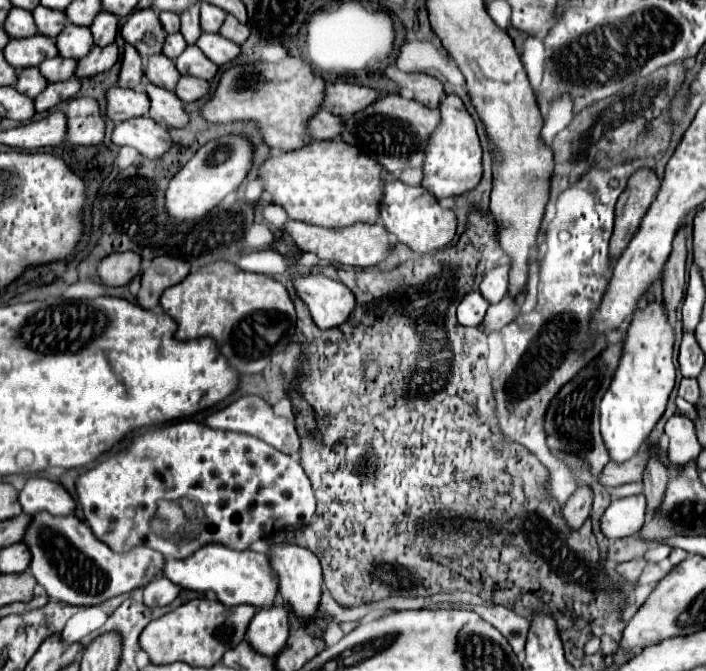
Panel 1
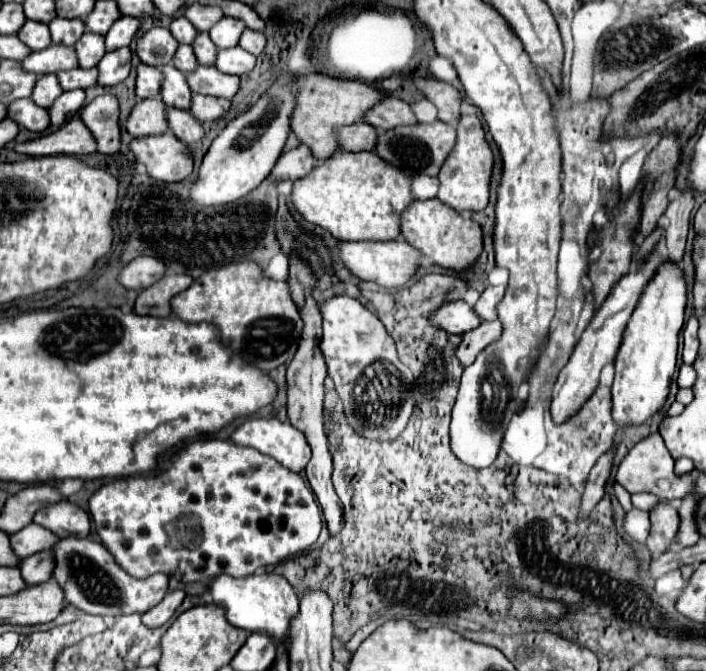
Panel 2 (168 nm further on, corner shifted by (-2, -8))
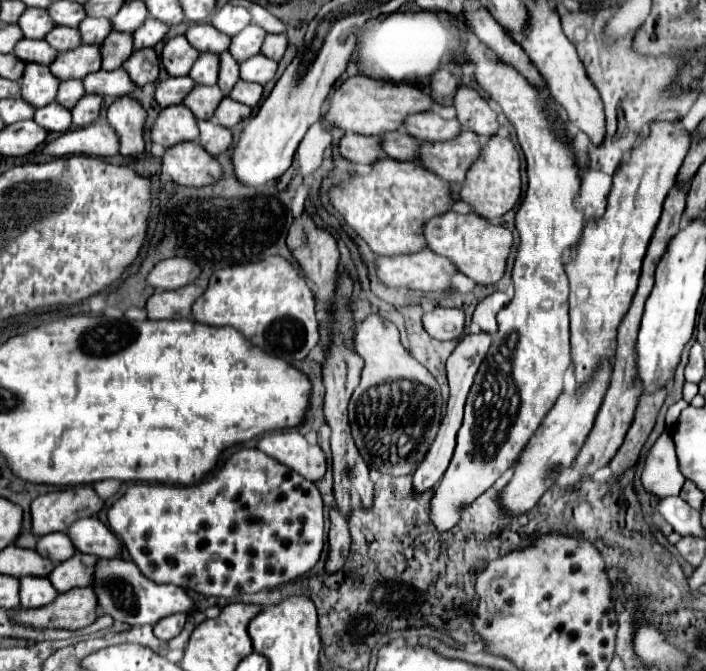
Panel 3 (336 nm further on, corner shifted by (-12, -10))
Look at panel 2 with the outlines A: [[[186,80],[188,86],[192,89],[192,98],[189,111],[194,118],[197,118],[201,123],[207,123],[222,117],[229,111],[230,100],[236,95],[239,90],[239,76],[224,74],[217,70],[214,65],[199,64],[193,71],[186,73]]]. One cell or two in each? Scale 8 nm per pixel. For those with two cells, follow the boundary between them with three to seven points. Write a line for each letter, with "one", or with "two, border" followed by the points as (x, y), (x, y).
A: two, border (193, 93), (225, 97), (229, 100)

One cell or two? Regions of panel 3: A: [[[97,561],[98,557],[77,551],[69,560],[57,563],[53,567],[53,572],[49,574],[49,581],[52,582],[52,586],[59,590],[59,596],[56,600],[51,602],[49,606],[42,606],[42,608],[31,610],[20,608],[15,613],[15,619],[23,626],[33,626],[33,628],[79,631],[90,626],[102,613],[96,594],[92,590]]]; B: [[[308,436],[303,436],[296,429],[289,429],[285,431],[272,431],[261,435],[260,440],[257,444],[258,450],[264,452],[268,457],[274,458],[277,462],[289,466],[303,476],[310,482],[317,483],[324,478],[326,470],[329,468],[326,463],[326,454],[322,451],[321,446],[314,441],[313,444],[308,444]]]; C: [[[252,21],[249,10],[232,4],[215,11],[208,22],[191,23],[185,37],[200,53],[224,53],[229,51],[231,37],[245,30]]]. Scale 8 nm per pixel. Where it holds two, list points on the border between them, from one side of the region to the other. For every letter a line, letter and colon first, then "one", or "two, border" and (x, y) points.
A: two, border (91, 587), (74, 587), (59, 593)
B: one
C: two, border (208, 22), (223, 33), (231, 36)

